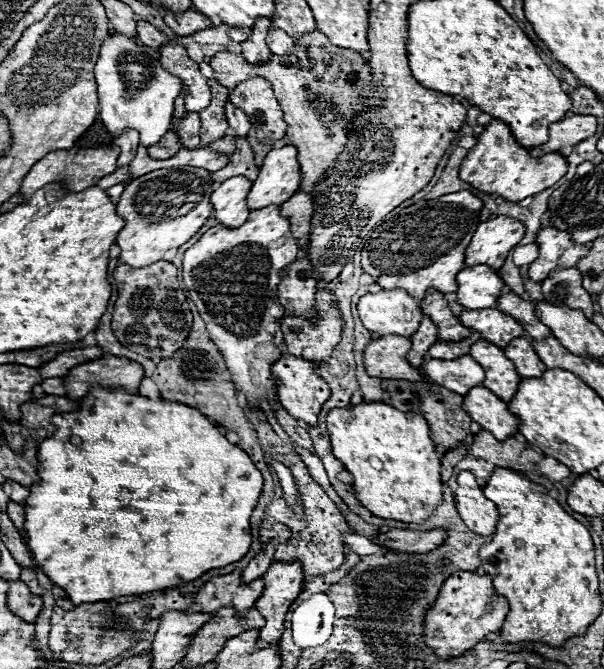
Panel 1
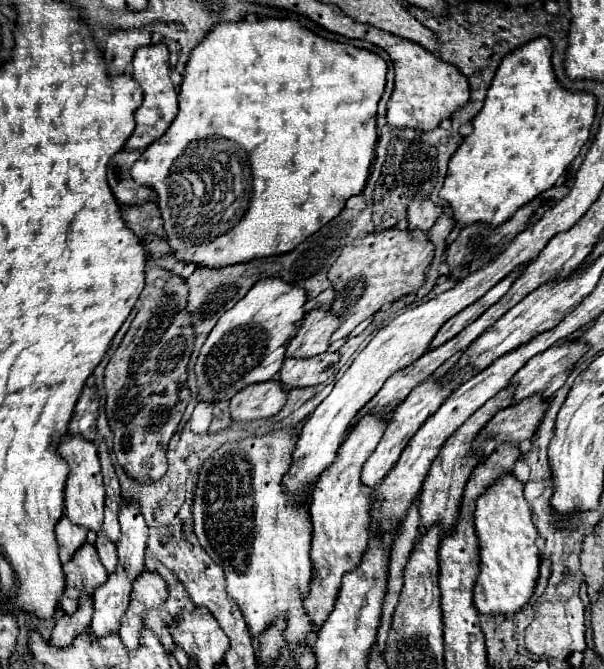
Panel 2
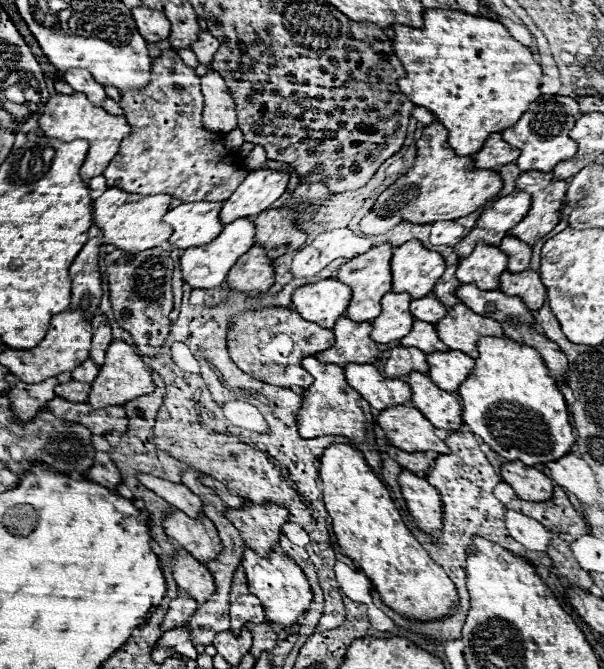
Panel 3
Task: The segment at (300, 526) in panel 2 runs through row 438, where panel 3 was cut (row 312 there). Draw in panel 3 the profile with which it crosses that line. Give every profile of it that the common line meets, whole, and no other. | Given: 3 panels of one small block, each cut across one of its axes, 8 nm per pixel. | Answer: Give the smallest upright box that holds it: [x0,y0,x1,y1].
[226,308,334,388]

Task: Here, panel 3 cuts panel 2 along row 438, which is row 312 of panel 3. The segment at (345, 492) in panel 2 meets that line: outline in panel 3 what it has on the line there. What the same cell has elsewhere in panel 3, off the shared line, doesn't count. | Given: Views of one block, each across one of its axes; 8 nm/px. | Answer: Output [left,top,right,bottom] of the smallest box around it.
[336,244,392,322]

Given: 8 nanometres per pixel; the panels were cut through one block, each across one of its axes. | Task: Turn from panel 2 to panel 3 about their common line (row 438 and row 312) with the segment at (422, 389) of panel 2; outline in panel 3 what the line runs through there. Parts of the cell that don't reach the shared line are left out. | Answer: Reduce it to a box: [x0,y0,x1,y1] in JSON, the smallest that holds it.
[372,294,412,344]

